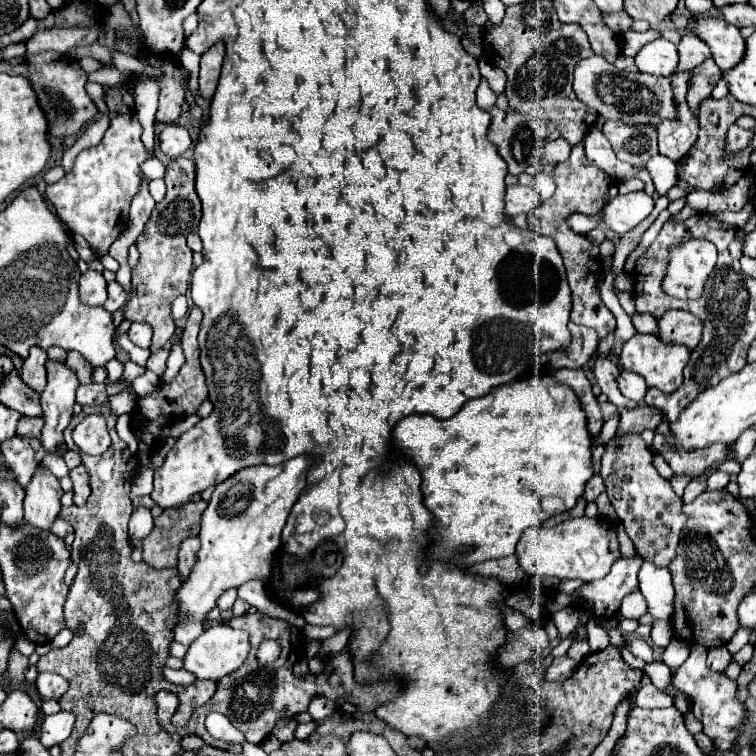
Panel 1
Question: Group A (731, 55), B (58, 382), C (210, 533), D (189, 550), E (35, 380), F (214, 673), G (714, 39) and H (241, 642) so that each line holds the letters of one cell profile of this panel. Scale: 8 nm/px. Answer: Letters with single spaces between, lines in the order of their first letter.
A G
B
C
D
E
F H

